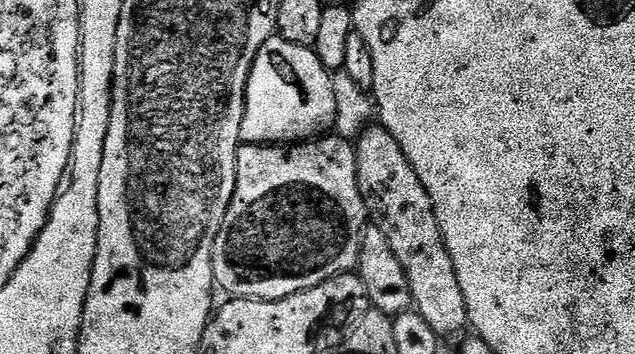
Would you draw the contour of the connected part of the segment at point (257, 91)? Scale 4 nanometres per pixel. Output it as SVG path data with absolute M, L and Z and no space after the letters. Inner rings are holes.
M272 37L261 45L251 66L247 82L247 104L243 107L240 140L247 145L298 145L330 132L337 117L337 100L333 97L332 72L310 47L293 45Z

